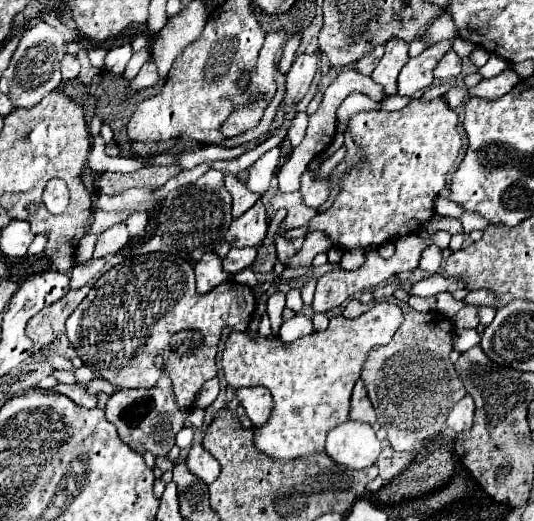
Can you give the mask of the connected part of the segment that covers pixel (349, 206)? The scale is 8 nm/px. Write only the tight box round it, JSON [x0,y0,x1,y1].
[310,97,462,251]

